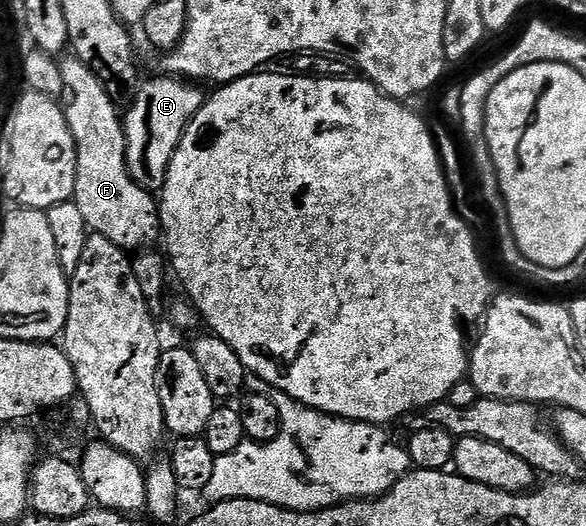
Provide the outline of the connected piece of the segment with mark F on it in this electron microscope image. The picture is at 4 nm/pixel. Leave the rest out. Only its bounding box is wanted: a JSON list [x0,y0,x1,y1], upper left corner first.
[60,58,161,253]

